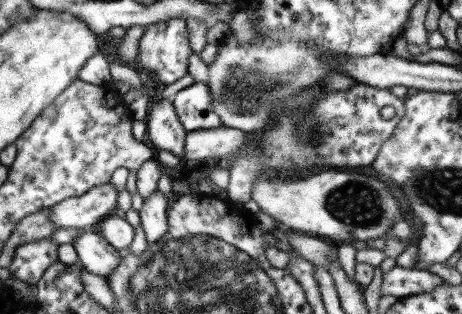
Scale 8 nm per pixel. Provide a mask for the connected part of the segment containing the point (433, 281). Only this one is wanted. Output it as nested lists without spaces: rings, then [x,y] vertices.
[[[395,265],[393,269],[383,274],[381,283],[382,296],[403,298],[411,295],[431,292],[444,284],[444,280],[436,274],[423,269],[401,268]]]

